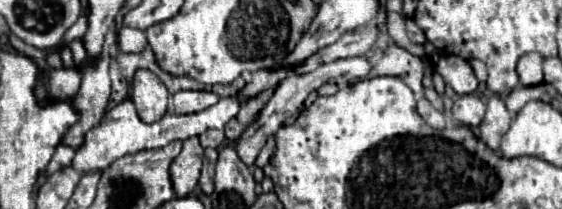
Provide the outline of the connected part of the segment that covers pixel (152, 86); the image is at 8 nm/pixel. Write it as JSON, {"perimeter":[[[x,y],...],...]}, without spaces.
{"perimeter":[[[138,71],[134,77],[132,101],[138,111],[138,117],[146,123],[154,123],[168,113],[170,91],[152,71]]]}

